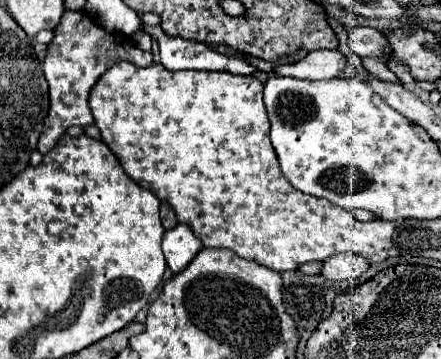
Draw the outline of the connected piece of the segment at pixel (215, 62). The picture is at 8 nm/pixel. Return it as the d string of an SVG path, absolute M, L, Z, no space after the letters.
M143 25L143 29L157 39L161 51L161 65L169 71L197 69L197 71L229 71L233 75L253 75L257 67L243 55L225 55L205 43L171 37L159 25Z

